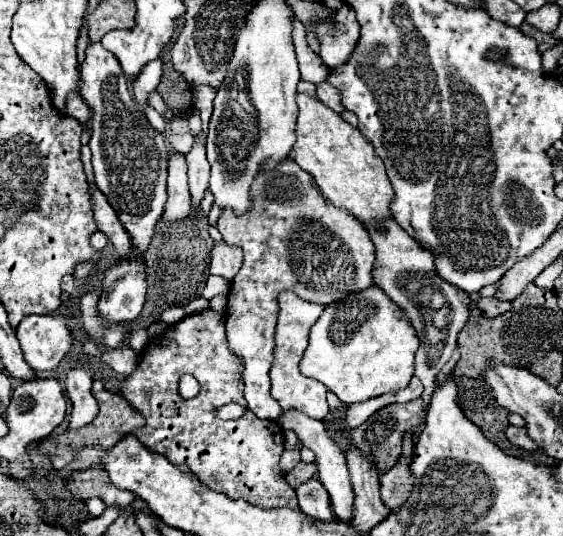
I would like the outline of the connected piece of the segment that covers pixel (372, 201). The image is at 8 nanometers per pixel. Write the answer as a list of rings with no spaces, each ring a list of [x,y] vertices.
[[[299,93],[297,97],[297,143],[293,145],[293,159],[301,169],[315,177],[321,193],[341,209],[347,209],[357,221],[391,219],[389,205],[393,203],[393,185],[385,173],[383,161],[373,153],[371,143],[341,119],[339,113],[325,107],[319,99]]]

